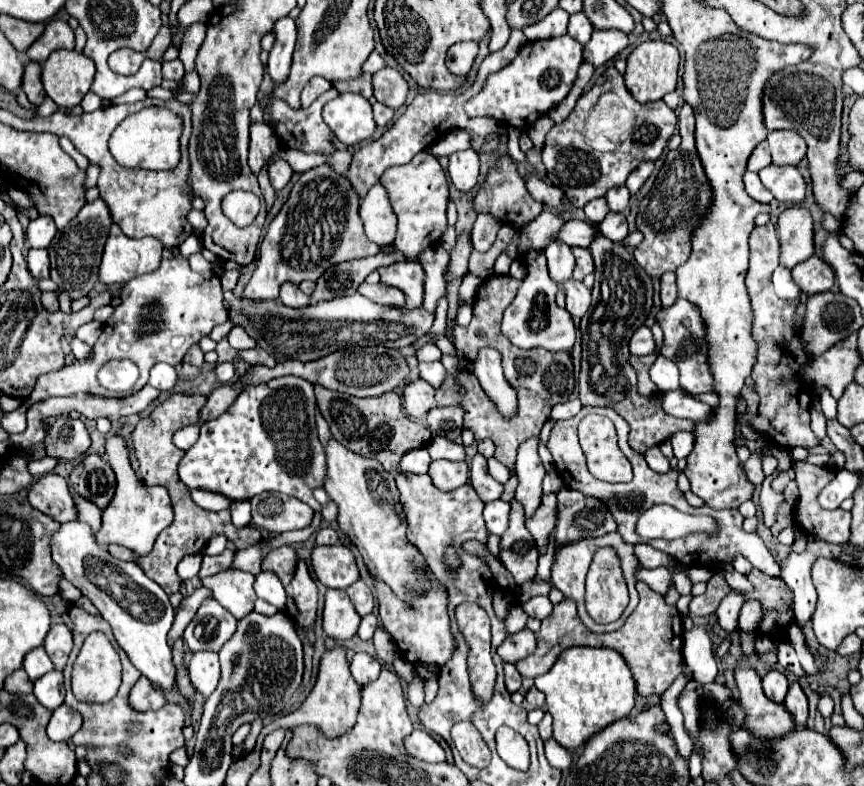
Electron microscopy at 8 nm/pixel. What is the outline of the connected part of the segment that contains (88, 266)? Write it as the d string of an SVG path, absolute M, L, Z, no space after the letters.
M103 200L89 202L81 208L81 212L67 224L67 228L57 230L53 242L49 244L49 260L51 260L51 280L59 282L59 288L67 292L71 298L89 296L95 282L103 256L103 246L109 236L109 228L113 224L111 212Z

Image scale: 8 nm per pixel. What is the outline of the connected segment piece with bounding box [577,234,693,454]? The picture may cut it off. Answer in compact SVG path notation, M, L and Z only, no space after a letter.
M601 234L591 242L589 250L595 260L595 286L591 310L579 324L583 338L583 362L577 384L579 400L583 406L609 406L623 416L631 428L629 446L635 452L645 454L649 448L663 444L679 430L691 432L693 422L667 416L659 408L659 394L651 398L639 396L635 370L629 364L627 342L633 332L645 324L653 306L653 280L643 272L643 268L639 268L639 264L635 264L635 258L627 248Z

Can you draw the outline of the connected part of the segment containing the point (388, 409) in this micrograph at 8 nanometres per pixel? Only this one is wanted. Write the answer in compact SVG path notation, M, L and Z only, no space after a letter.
M317 384L315 396L321 414L333 432L333 438L363 458L379 460L387 472L393 472L397 468L405 452L415 448L425 448L431 442L429 428L409 420L409 416L401 408L399 394L395 392L387 392L375 398L355 398L347 394L327 392Z

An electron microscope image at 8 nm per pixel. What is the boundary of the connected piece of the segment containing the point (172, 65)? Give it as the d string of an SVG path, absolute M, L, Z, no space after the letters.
M179 58L163 64L163 78L165 80L181 80L183 74L185 74L185 70L183 70L183 62Z

